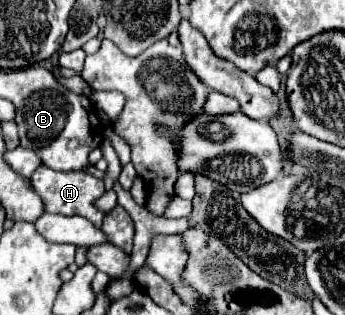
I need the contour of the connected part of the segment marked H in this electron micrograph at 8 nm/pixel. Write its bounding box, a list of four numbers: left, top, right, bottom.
[31,165,105,227]

